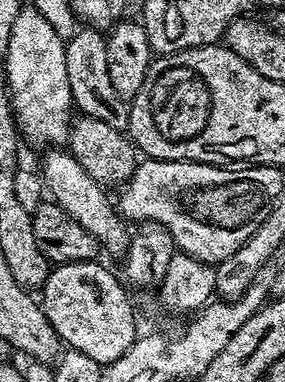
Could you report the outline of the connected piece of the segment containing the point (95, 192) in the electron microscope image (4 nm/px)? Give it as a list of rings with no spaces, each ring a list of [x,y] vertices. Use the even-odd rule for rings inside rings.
[[[52,147],[47,150],[44,157],[44,169],[42,168],[42,180],[44,188],[51,195],[56,205],[62,207],[64,211],[76,223],[81,224],[94,235],[96,241],[100,242],[103,250],[117,257],[123,256],[128,249],[128,238],[130,236],[124,219],[120,216],[115,204],[110,203],[105,186],[100,185],[74,159],[71,152],[62,147]]]

